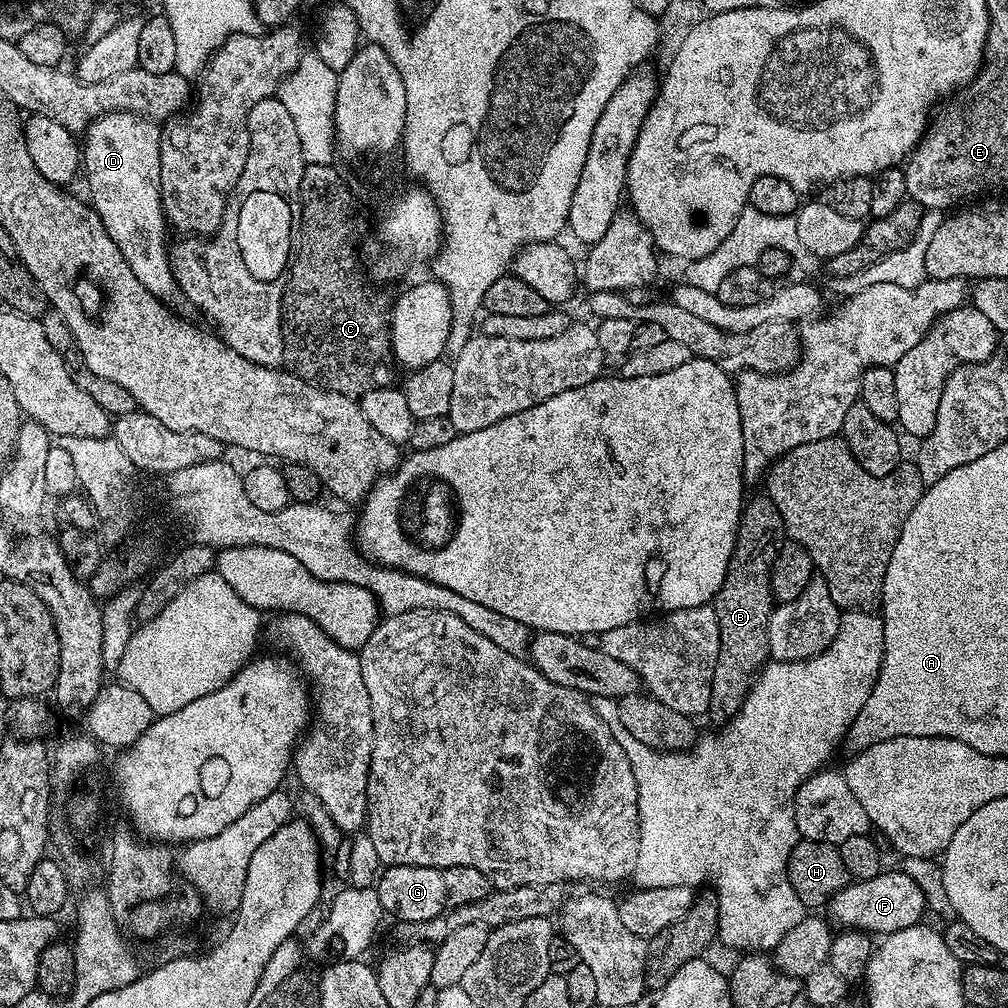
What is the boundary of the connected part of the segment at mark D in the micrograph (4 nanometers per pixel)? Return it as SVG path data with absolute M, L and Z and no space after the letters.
M114 111L107 112L104 116L98 117L96 120L92 121L91 124L88 125L86 131L82 136L82 176L85 176L88 179L88 196L87 199L90 201L93 210L98 214L98 218L102 218L102 226L106 226L106 234L110 234L110 238L114 238L114 242L118 246L118 250L122 250L122 258L126 258L126 262L130 266L130 270L134 270L134 278L138 278L138 282L142 282L142 286L146 290L150 290L150 294L154 294L158 297L159 300L164 301L165 304L168 305L169 308L176 310L179 309L179 304L182 304L182 297L180 294L180 287L176 284L176 279L174 278L174 274L172 273L172 262L169 256L169 253L166 251L166 244L164 248L164 228L166 229L166 221L164 219L164 207L162 206L162 202L160 201L160 133L162 131L161 125L157 123L155 120L150 120L146 116L138 116L134 112L122 112L122 111Z

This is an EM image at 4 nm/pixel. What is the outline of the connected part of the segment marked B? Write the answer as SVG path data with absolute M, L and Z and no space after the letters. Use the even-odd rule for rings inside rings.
M760 494L747 501L740 510L740 525L736 531L734 542L734 554L730 554L730 566L726 570L726 578L718 590L714 607L718 618L718 634L720 645L718 646L718 662L714 662L714 678L710 682L710 706L707 715L712 716L713 725L723 726L736 715L736 711L742 706L742 702L748 697L748 691L760 669L769 663L768 639L766 638L766 626L770 622L770 614L774 607L772 599L772 567L776 552L780 548L786 533L782 514L778 514L778 506L766 494Z

